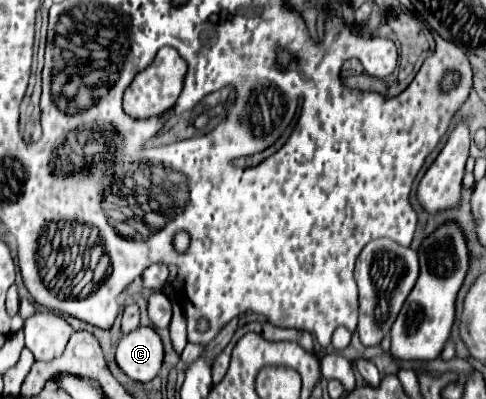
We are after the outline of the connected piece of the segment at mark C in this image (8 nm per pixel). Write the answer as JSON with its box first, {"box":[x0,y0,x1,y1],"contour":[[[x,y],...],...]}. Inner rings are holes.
{"box":[116,327,164,381],"contour":[[[138,327],[122,337],[116,349],[118,367],[134,381],[152,381],[164,361],[164,347],[152,327]]]}

